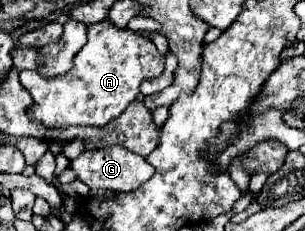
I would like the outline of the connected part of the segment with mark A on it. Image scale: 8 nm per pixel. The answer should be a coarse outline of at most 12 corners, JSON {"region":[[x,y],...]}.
{"region":[[106,18],[70,72],[20,72],[44,126],[106,126],[158,78],[150,36]]}

